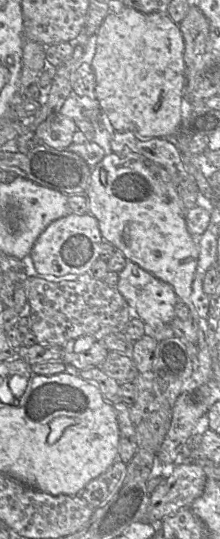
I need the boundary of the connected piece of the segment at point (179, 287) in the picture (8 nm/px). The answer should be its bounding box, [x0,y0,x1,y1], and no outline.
[86,153,199,309]

